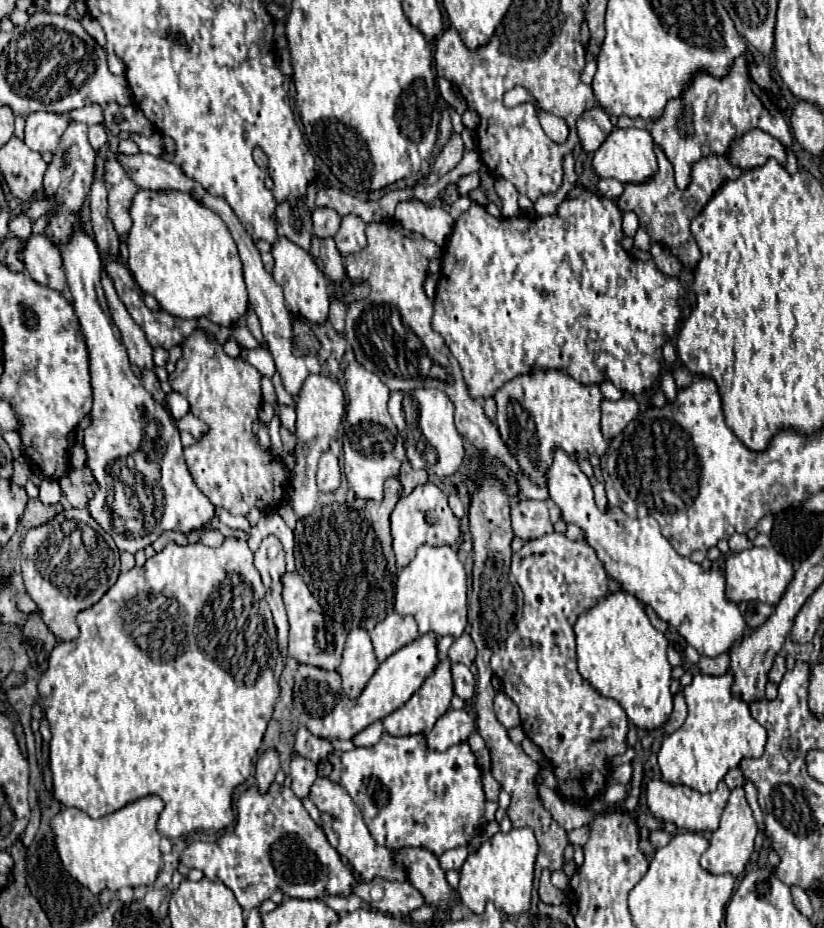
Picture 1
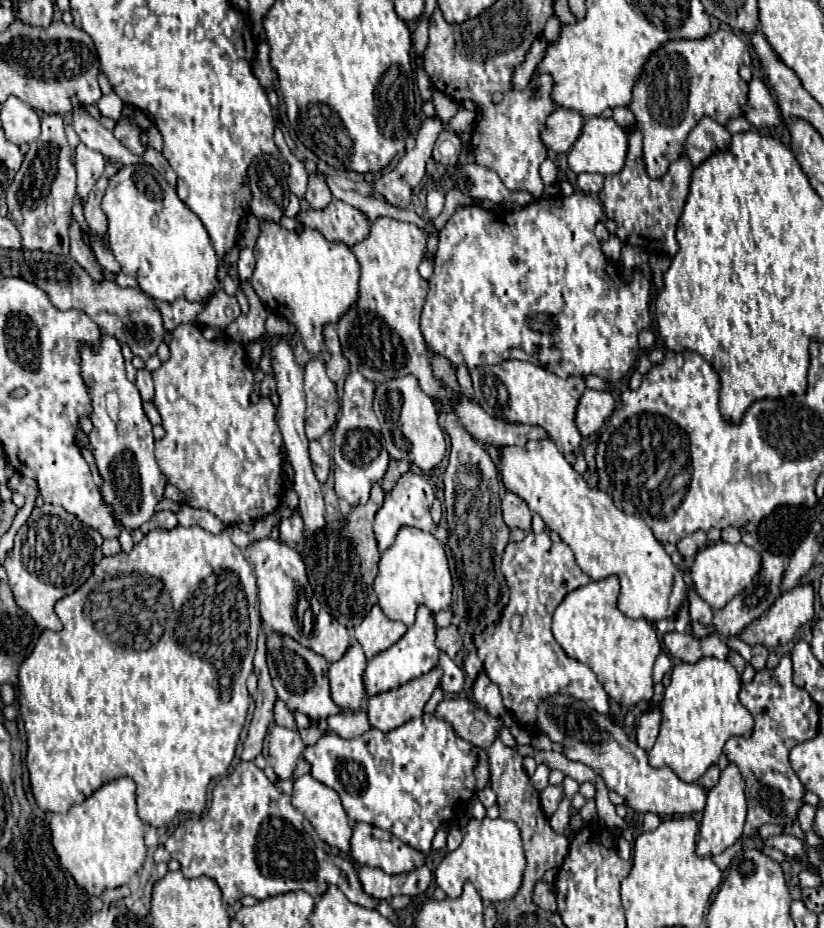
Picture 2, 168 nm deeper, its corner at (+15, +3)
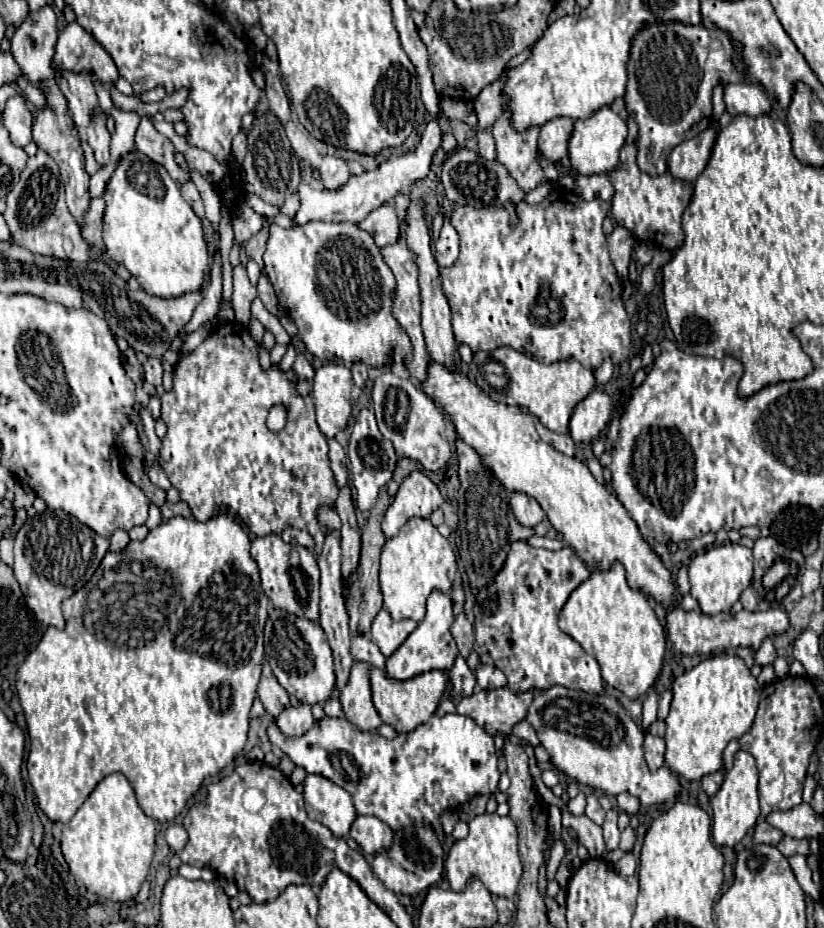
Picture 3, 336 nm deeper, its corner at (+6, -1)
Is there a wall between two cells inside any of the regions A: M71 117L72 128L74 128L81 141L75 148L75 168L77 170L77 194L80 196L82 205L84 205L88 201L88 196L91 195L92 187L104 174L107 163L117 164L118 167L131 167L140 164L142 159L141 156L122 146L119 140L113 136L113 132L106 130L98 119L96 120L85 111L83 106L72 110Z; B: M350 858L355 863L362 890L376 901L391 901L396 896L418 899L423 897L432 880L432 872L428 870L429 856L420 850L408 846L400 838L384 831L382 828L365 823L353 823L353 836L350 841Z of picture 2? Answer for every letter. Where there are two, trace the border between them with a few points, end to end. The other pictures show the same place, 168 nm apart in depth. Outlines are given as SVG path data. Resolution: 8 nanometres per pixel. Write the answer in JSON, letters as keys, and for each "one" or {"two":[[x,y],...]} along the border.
{"A":{"two":[[81,140],[85,145],[95,149],[106,163]]},"B":{"two":[[427,865],[421,865],[407,873],[392,875],[378,867],[366,864],[358,867]]}}

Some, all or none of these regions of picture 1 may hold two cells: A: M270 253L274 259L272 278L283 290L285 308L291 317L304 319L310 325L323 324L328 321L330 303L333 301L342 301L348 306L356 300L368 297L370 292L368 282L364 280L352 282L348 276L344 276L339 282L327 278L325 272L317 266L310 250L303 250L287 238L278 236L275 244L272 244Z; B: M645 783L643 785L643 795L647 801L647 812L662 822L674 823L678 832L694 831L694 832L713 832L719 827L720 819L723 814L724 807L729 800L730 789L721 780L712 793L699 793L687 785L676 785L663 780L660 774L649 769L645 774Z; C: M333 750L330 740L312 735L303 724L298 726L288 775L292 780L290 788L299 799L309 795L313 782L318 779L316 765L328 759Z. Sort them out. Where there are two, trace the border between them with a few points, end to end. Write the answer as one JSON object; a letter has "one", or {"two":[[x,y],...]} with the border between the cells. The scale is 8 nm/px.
{"A":"one","B":"one","C":{"two":[[294,752],[296,751],[304,757],[310,758],[316,764]]}}

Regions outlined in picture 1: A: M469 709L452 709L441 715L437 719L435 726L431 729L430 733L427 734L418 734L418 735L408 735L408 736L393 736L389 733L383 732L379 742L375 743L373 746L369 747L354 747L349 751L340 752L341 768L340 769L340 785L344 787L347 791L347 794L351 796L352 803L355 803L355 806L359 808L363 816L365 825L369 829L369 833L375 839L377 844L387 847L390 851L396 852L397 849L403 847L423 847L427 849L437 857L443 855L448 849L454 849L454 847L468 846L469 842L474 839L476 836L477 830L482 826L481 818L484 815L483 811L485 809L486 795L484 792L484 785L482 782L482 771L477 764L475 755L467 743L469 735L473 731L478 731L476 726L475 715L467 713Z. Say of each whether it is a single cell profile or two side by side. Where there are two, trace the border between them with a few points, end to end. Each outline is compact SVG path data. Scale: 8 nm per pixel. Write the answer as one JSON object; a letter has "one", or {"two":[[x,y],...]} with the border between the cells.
{"A":{"two":[[426,734],[426,744],[435,750],[442,751],[456,742],[466,742]]}}

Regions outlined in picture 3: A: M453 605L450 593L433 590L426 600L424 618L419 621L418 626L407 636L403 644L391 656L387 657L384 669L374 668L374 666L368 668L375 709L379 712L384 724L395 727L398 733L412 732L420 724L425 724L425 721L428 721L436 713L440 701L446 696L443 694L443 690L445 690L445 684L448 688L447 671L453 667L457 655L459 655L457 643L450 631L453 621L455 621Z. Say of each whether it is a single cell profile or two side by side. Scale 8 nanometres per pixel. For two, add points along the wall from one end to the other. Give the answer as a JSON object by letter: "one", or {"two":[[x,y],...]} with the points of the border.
{"A":{"two":[[384,669],[387,675],[396,679],[411,677],[430,669],[441,669],[446,672]]}}

